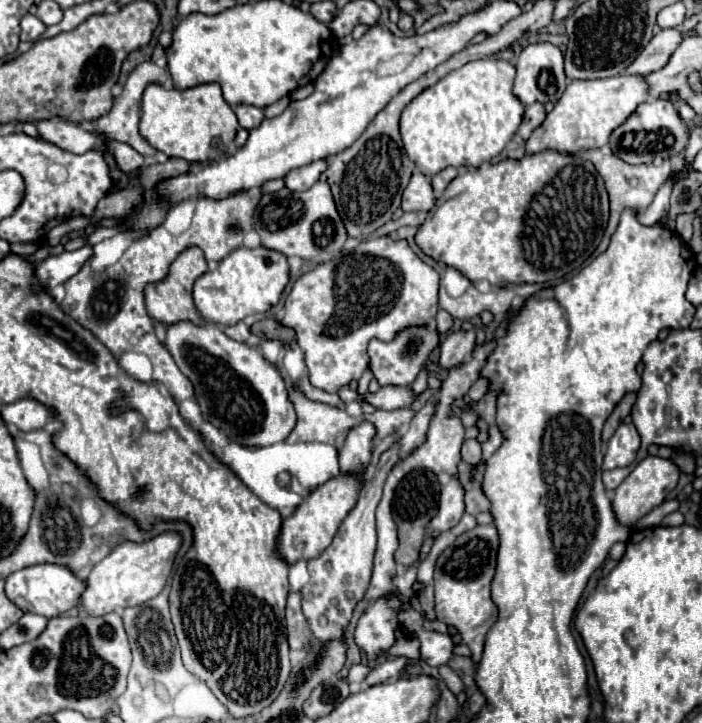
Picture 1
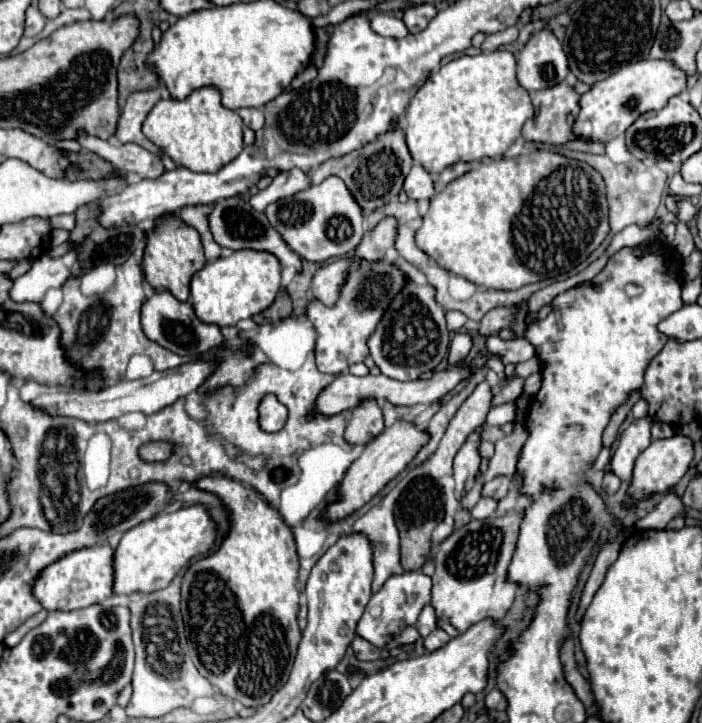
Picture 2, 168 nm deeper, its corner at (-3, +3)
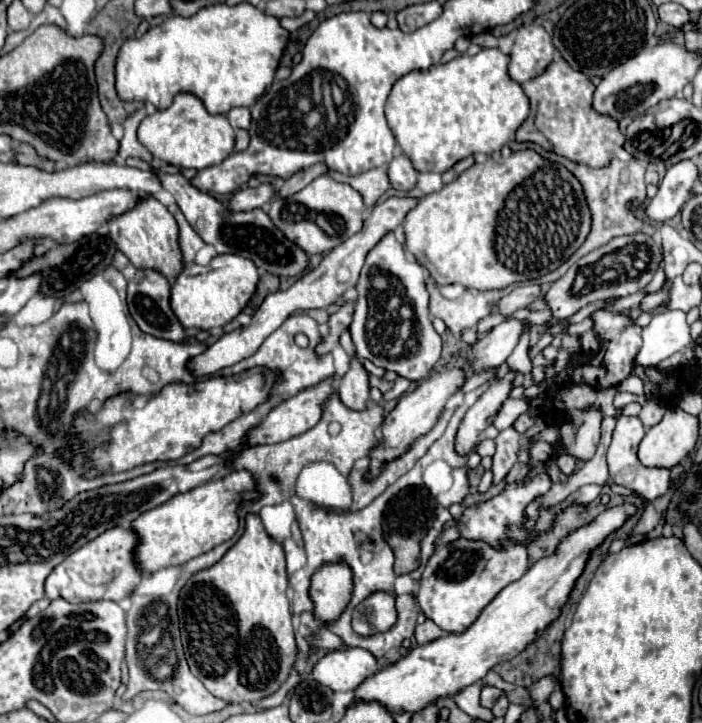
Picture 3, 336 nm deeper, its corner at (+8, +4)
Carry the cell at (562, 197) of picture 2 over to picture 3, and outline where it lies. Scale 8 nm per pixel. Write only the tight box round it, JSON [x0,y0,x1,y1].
[403,150,591,336]

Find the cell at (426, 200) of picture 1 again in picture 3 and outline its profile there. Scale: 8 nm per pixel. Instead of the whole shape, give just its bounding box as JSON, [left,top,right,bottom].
[387,156,417,192]

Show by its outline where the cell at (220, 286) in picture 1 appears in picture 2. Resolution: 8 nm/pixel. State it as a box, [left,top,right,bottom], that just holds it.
[190,249,280,327]

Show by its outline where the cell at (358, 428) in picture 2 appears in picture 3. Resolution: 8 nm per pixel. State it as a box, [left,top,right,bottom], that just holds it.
[337,358,369,410]

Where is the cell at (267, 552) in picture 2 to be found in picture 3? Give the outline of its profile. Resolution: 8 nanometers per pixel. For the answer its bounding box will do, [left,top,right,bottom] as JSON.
[179,514,297,702]

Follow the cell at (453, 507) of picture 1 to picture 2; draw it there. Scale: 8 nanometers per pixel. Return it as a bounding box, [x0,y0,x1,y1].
[454,425,486,499]

